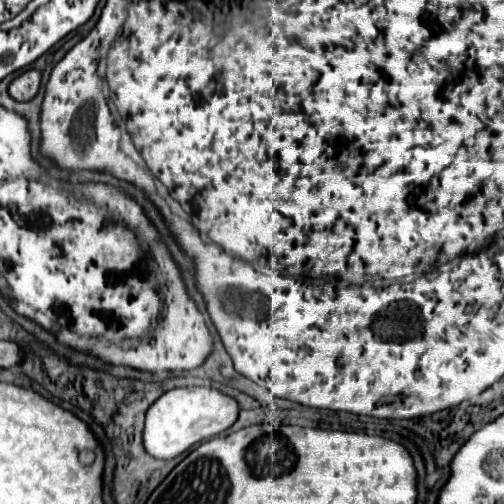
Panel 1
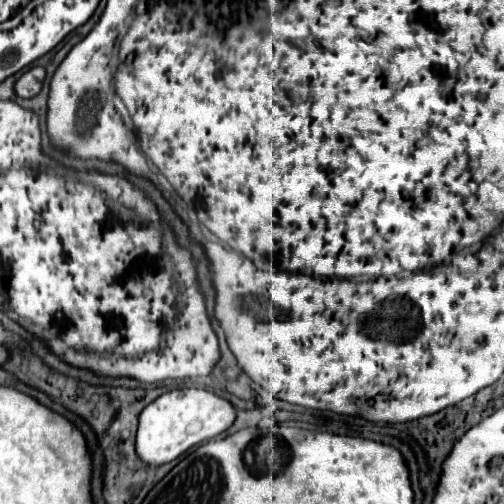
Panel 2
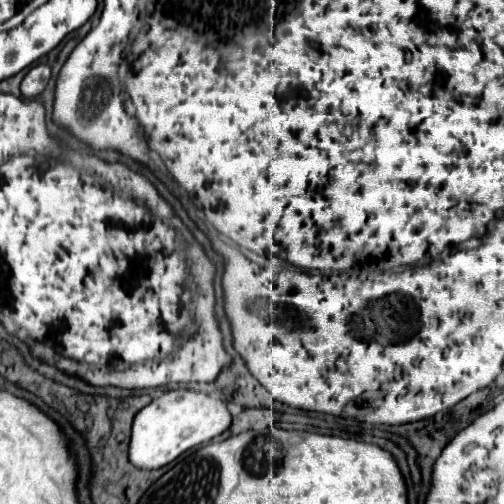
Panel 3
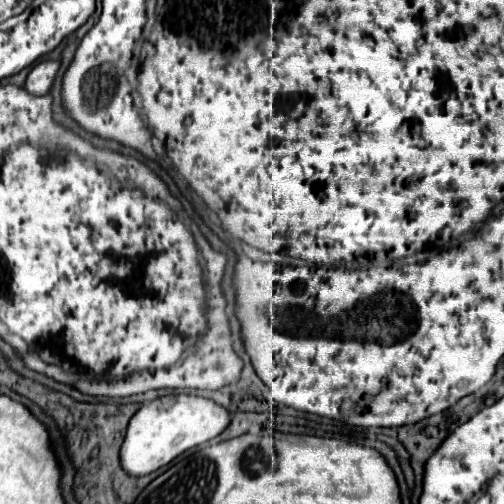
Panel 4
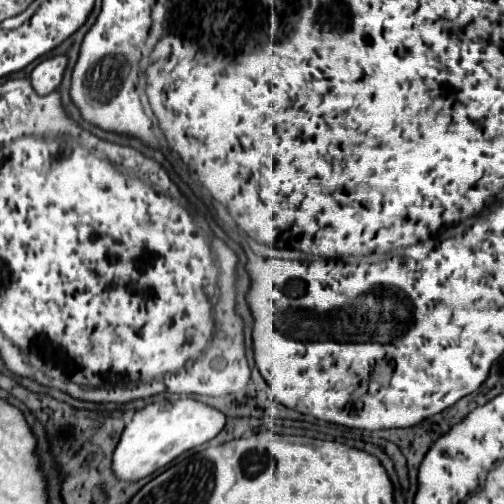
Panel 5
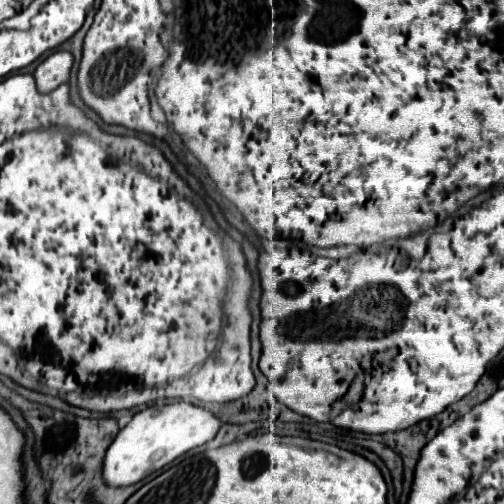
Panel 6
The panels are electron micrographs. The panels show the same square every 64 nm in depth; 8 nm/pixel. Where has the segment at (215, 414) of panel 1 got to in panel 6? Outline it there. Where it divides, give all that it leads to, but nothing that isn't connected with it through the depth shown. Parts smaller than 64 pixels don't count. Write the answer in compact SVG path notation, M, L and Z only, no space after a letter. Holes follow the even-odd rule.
M188 402L148 406L146 410L134 414L132 422L118 432L112 446L108 448L104 458L104 480L112 486L136 484L146 476L162 470L184 452L212 440L220 426L222 422L218 416Z

